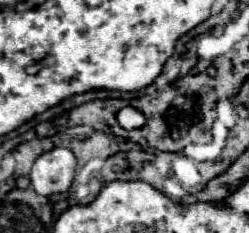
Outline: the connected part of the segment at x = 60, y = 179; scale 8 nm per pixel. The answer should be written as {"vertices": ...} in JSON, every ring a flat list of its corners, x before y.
{"vertices":[[55,147,37,157,31,169,31,185,39,195,63,193,75,175,75,155,67,147]]}

